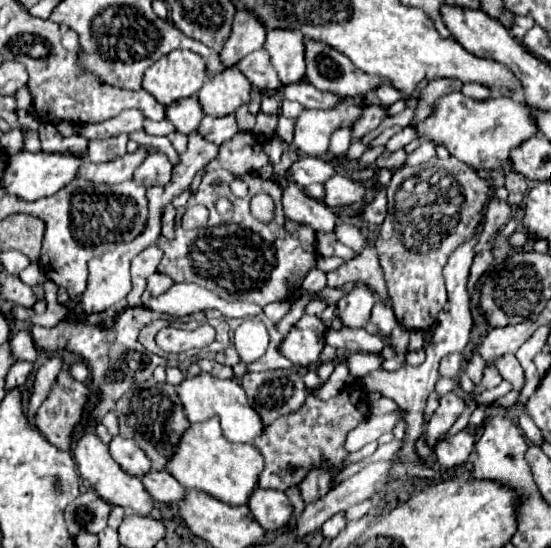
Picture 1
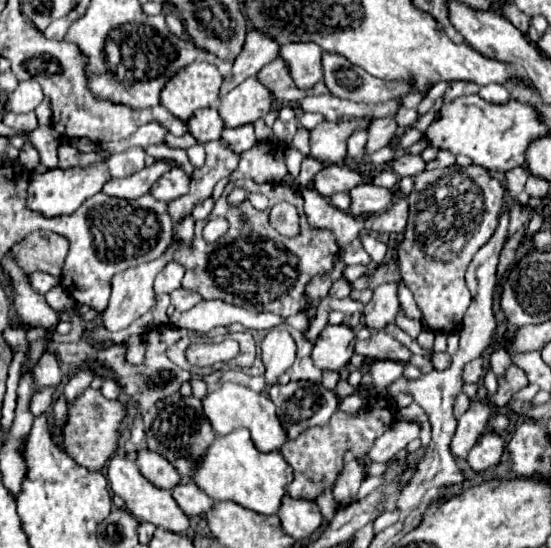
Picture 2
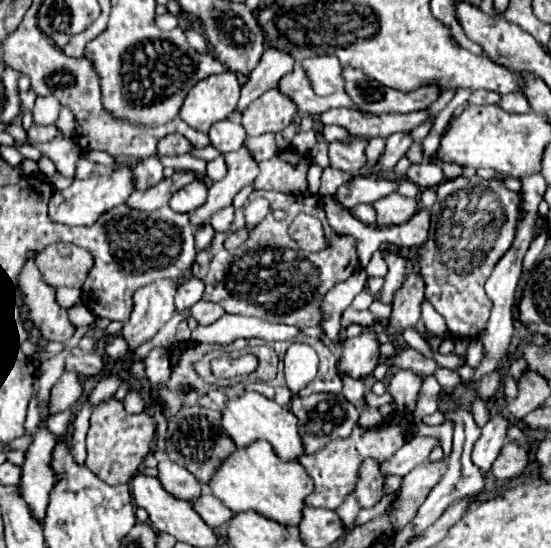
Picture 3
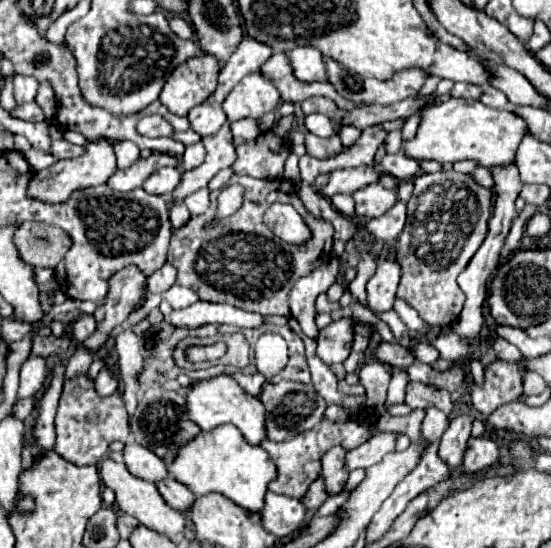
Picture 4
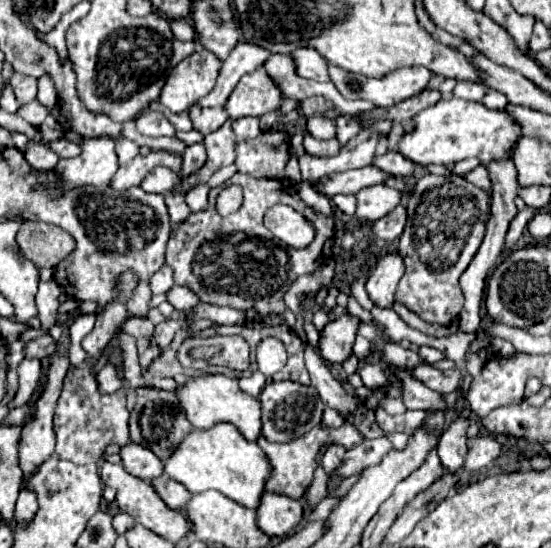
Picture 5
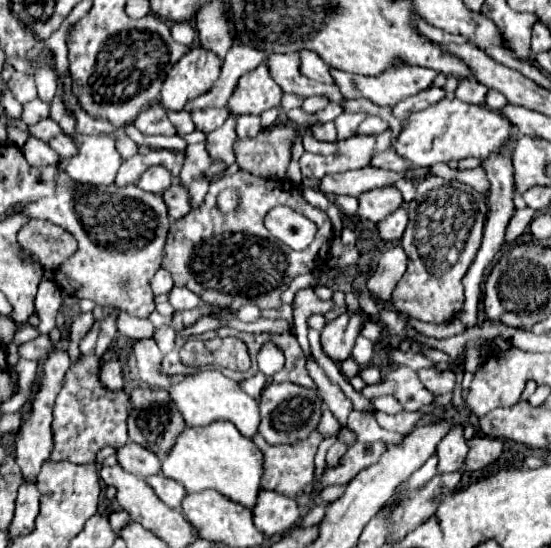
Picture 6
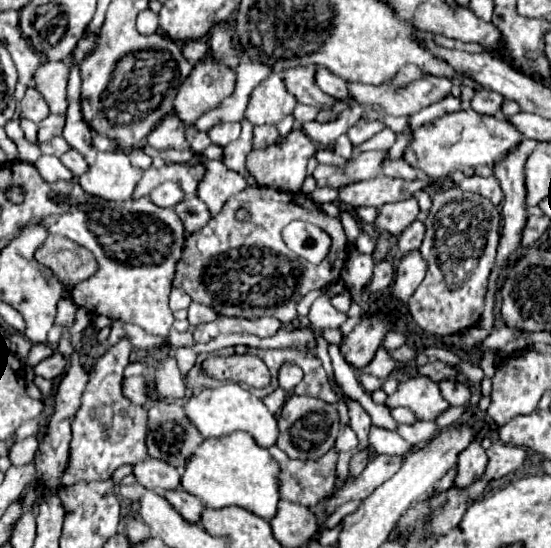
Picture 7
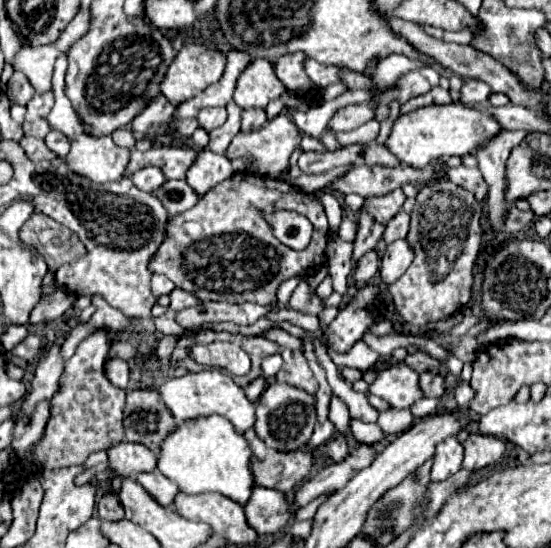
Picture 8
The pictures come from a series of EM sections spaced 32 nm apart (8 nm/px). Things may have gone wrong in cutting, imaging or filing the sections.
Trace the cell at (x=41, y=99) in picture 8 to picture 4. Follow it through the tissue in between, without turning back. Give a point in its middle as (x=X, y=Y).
(x=31, y=112)

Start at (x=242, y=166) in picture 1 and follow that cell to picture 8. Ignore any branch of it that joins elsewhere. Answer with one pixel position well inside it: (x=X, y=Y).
(x=270, y=149)

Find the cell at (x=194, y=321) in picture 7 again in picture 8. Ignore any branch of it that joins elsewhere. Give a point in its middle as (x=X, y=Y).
(x=180, y=300)

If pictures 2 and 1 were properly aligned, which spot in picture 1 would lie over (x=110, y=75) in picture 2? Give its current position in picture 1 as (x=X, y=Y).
(x=94, y=58)

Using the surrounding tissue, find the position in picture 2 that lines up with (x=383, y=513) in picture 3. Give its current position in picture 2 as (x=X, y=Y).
(x=360, y=502)

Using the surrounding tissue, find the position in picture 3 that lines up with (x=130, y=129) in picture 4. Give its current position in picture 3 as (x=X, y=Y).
(x=152, y=146)

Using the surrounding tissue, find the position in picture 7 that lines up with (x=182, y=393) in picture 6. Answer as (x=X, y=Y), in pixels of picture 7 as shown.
(x=202, y=408)

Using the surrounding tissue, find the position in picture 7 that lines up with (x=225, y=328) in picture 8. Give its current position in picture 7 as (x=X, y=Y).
(x=244, y=342)

